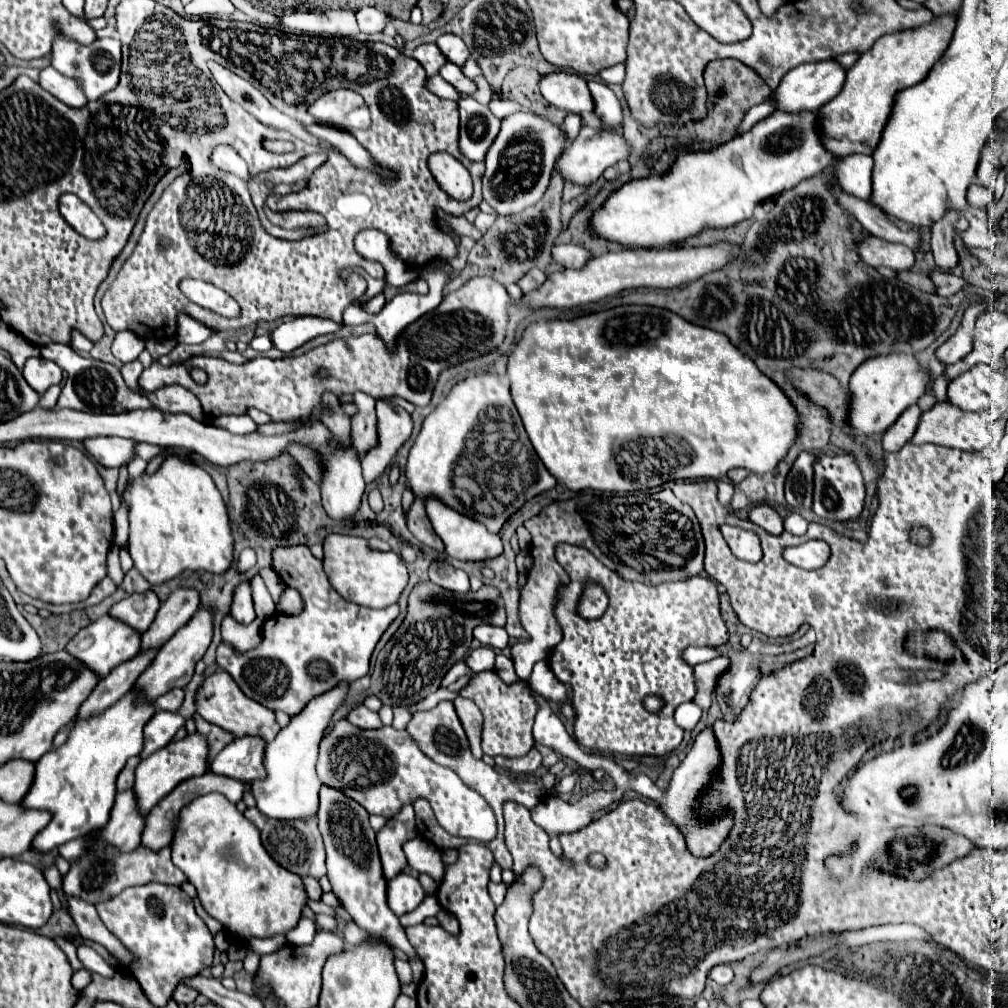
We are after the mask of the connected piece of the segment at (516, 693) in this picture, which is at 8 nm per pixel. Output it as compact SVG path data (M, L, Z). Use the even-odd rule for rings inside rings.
M487 670L473 676L471 682L465 688L461 688L459 694L463 698L473 700L483 714L485 722L481 732L481 740L483 740L481 746L487 756L501 754L501 756L513 758L513 756L525 756L531 750L531 746L535 744L531 728L533 728L537 704L529 696L529 690L525 684L507 686L501 682L501 678L493 670Z

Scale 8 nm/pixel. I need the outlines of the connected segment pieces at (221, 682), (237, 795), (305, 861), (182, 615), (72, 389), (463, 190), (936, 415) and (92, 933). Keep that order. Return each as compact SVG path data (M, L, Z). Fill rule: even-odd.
M217 670L213 676L209 676L203 686L197 692L197 714L201 714L207 722L231 732L235 738L243 736L259 736L267 742L271 742L277 732L281 730L275 714L269 708L263 708L261 704L249 700L233 682L233 678L225 670Z
M205 772L203 776L197 776L197 778L189 778L185 782L181 782L169 796L165 796L147 816L147 824L145 824L145 830L143 830L143 840L141 844L151 848L151 850L161 850L165 848L171 840L173 840L173 834L175 834L175 828L177 828L177 822L179 822L179 812L183 806L187 806L189 802L193 802L197 796L203 796L203 794L209 794L209 792L219 792L223 794L225 798L229 798L233 804L237 804L239 800L243 800L243 794L249 790L249 784L245 782L239 782L239 780L233 780L233 778L221 778L213 772Z
M247 808L245 818L255 824L261 832L261 842L265 846L265 850L269 852L269 856L283 866L285 870L299 874L299 876L311 876L311 878L321 878L325 876L325 848L323 848L323 840L317 828L317 818L303 822L303 820L273 820L263 816L257 808Z
M177 588L159 608L155 622L147 632L143 632L141 648L159 648L163 646L197 610L199 610L199 596L195 588Z
M47 344L47 346L43 346L41 356L53 360L69 376L65 386L63 386L63 392L59 396L57 408L71 408L71 410L95 412L95 414L117 414L117 412L127 412L127 410L137 410L137 408L143 408L143 410L153 408L153 404L149 402L147 396L133 392L125 384L119 368L113 366L113 364L93 360L93 358L85 358L85 356L77 354L73 348L63 346L63 344ZM93 388L95 388L95 406L93 406Z
M437 152L429 156L429 172L437 178L439 188L443 188L453 200L469 200L473 194L469 170L447 152Z
M943 402L933 406L931 410L923 412L919 428L915 432L915 436L911 438L913 444L925 444L925 442L933 442L933 444L941 444L941 446L949 446L949 448L959 448L965 452L971 450L981 450L985 446L995 446L1000 442L1004 435L1004 430L993 427L993 424L999 418L999 410L994 404L994 408L990 407L986 411L963 412L955 406L951 406L951 402Z
M67 896L67 910L69 916L73 918L73 922L77 924L77 930L83 938L99 942L101 946L105 946L109 952L113 952L113 956L117 956L121 962L129 962L131 954L121 946L121 942L109 934L109 930L101 924L101 920L97 918L97 910L93 904L77 898L77 896Z

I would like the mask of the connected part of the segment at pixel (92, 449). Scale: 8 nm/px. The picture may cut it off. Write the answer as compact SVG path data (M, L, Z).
M89 438L83 440L85 450L89 456L93 456L99 464L109 466L109 468L119 468L121 464L133 460L133 440L127 438Z

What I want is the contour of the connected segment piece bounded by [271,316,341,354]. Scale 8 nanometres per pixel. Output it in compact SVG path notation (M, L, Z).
M299 316L293 322L285 322L277 326L271 332L271 342L277 350L289 354L291 350L303 346L307 340L317 338L321 334L329 334L339 330L341 324L335 324L333 320L315 318L315 316Z

